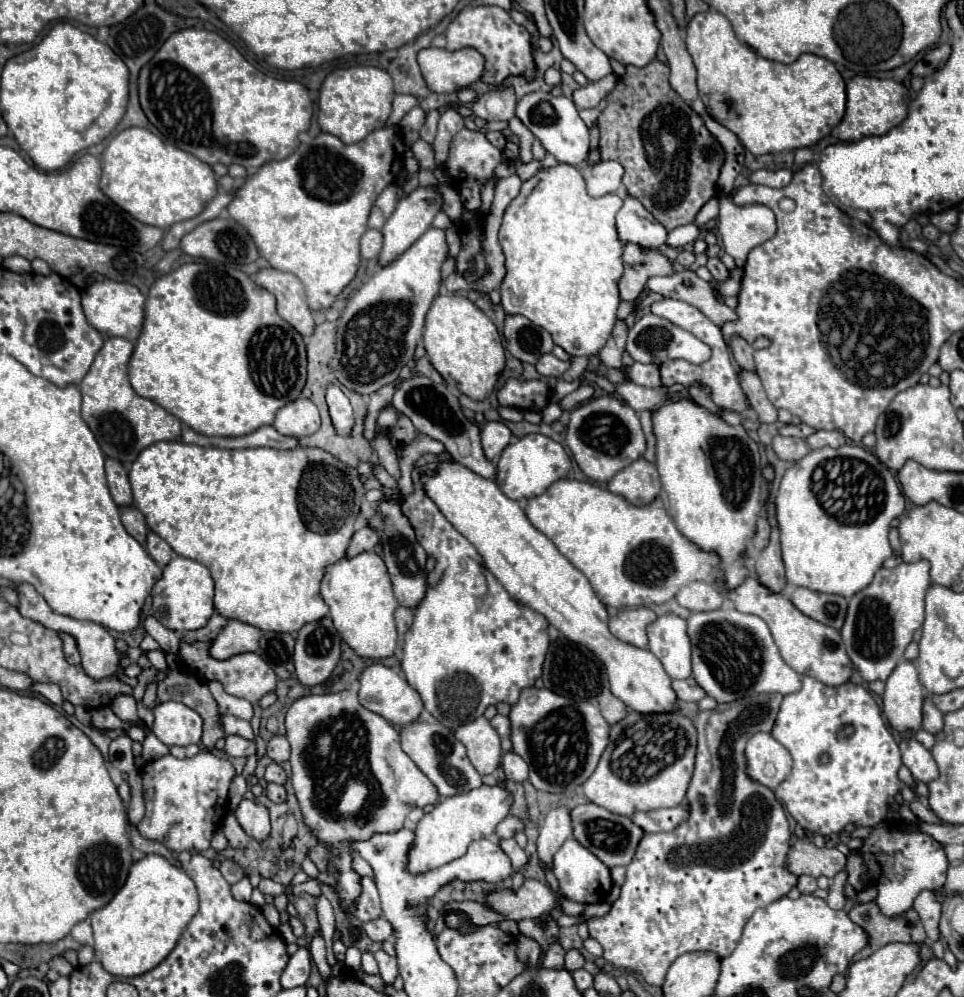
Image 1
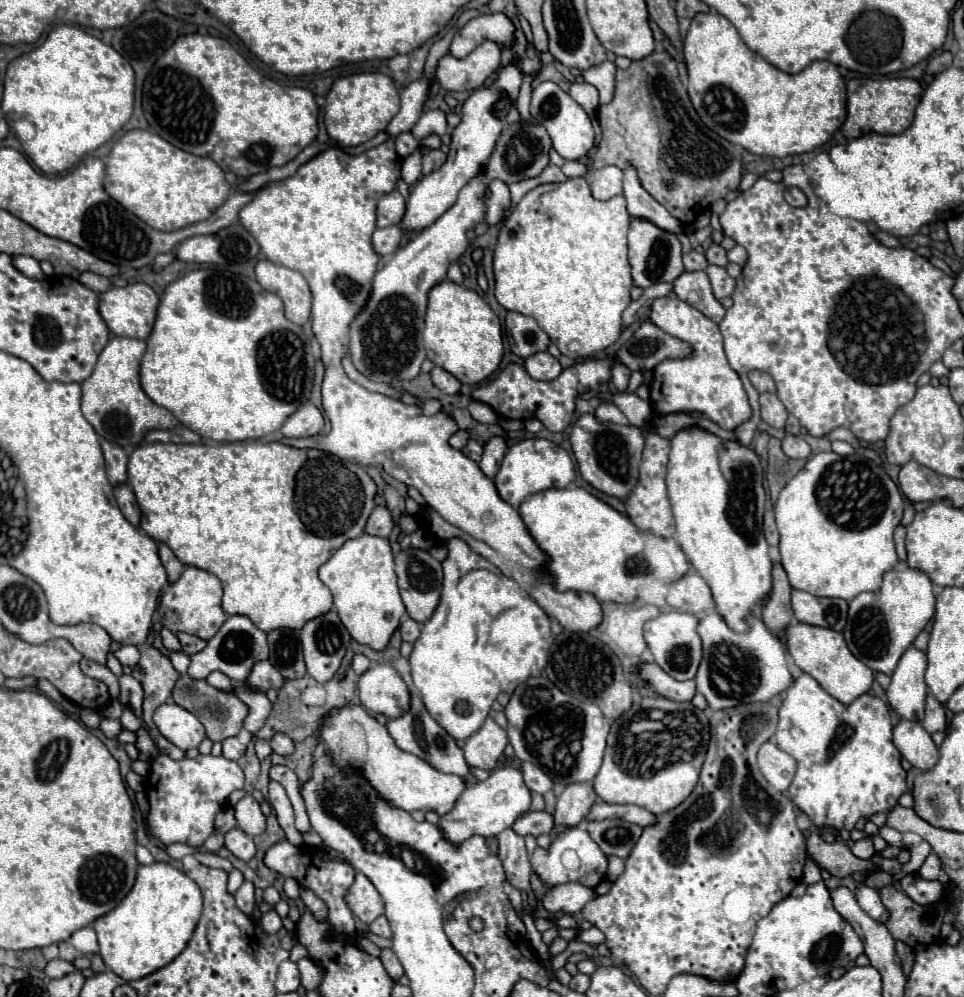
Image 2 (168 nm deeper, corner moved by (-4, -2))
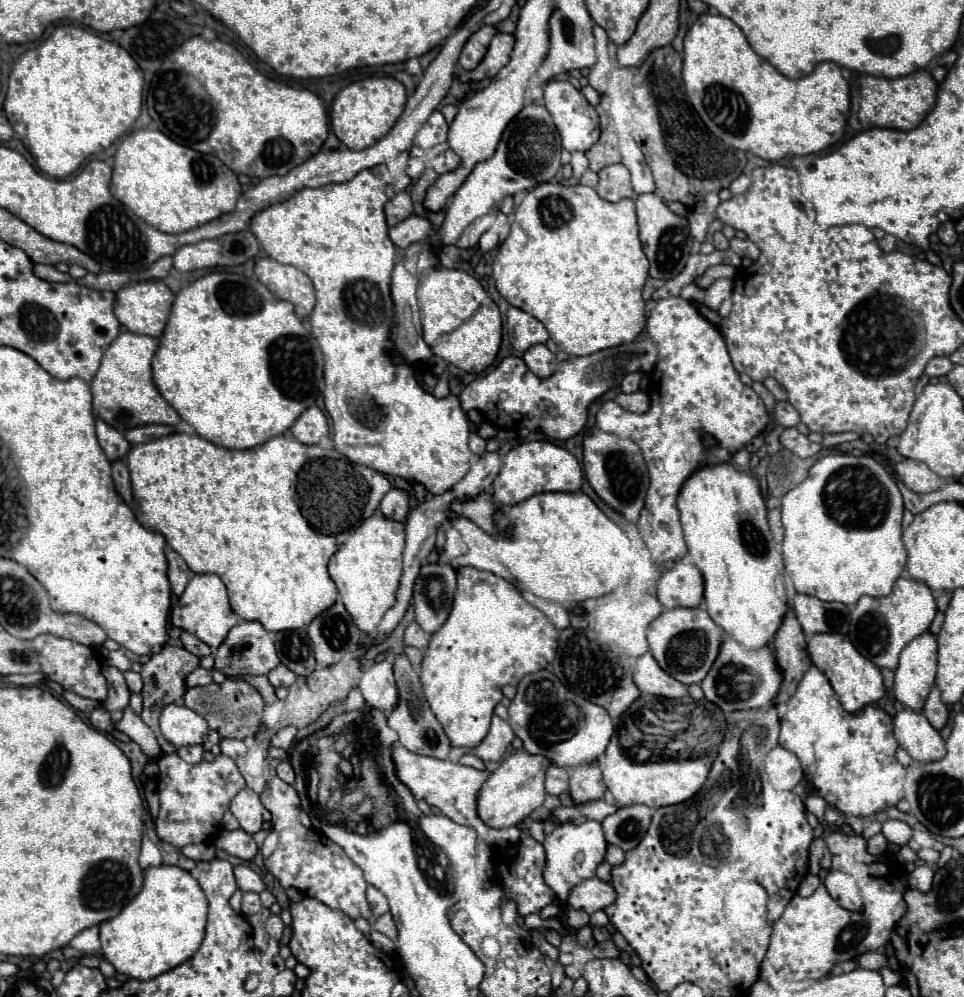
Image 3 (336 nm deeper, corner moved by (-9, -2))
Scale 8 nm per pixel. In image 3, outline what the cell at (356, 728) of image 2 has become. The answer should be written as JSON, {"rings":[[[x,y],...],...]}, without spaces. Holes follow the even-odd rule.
{"rings":[[[399,743],[393,745],[391,757],[393,757],[395,773],[397,773],[399,781],[411,791],[411,795],[417,801],[425,801],[431,807],[437,807],[443,815],[447,815],[449,819],[453,819],[459,825],[473,827],[477,831],[479,839],[483,839],[487,845],[505,847],[505,845],[519,843],[521,831],[517,827],[491,829],[491,827],[483,825],[483,821],[479,821],[479,817],[477,817],[477,809],[475,809],[477,807],[477,791],[481,789],[481,785],[489,777],[489,771],[477,771],[477,769],[465,767],[461,763],[451,763],[451,761],[441,761],[435,757],[411,753],[411,751],[403,749],[403,745],[399,745]]]}

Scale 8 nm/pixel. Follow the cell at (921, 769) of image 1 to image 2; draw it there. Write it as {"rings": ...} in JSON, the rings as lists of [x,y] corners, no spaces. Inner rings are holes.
{"rings":[[[900,719],[892,731],[892,741],[900,755],[918,769],[932,769],[938,761],[938,749],[930,733],[916,721]]]}

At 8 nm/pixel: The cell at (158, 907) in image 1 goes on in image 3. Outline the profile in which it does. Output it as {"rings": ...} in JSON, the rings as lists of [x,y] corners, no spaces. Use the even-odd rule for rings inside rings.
{"rings":[[[173,865],[149,867],[143,873],[143,889],[119,915],[101,923],[103,957],[117,973],[147,981],[187,961],[201,945],[207,921],[207,897],[197,879]]]}

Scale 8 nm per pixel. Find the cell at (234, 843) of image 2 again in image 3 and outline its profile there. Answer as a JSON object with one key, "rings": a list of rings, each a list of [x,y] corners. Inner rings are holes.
{"rings":[[[235,829],[235,831],[223,831],[219,835],[219,839],[215,841],[215,845],[223,851],[227,851],[233,857],[239,857],[243,861],[249,861],[257,855],[257,845],[253,841],[253,837],[249,833],[245,833],[243,829]]]}

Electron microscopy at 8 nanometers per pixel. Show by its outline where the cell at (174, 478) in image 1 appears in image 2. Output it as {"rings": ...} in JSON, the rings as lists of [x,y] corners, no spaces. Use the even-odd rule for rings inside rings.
{"rings":[[[242,441],[242,443],[226,443],[220,447],[210,445],[192,445],[192,443],[142,443],[138,445],[130,459],[128,459],[128,483],[132,485],[132,491],[136,495],[136,501],[142,511],[140,527],[150,535],[154,541],[166,543],[178,561],[184,565],[192,565],[198,569],[204,569],[212,575],[216,575],[224,585],[224,597],[222,597],[222,609],[228,615],[244,615],[248,617],[258,629],[272,631],[272,629],[302,629],[306,621],[320,617],[322,613],[328,613],[332,609],[332,593],[326,589],[326,585],[318,579],[318,569],[328,561],[332,551],[344,545],[344,541],[358,537],[364,531],[364,525],[368,521],[368,515],[376,507],[376,483],[366,473],[364,467],[360,467],[354,461],[340,461],[338,457],[318,451],[318,449],[296,449],[290,445],[284,445],[280,441]]]}

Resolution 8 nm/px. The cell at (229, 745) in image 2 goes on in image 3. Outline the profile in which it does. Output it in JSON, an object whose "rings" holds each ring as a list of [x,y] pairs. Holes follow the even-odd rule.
{"rings":[[[221,739],[219,747],[221,747],[221,753],[231,757],[231,759],[237,759],[237,757],[247,753],[247,745],[243,741],[239,741],[239,739]]]}

